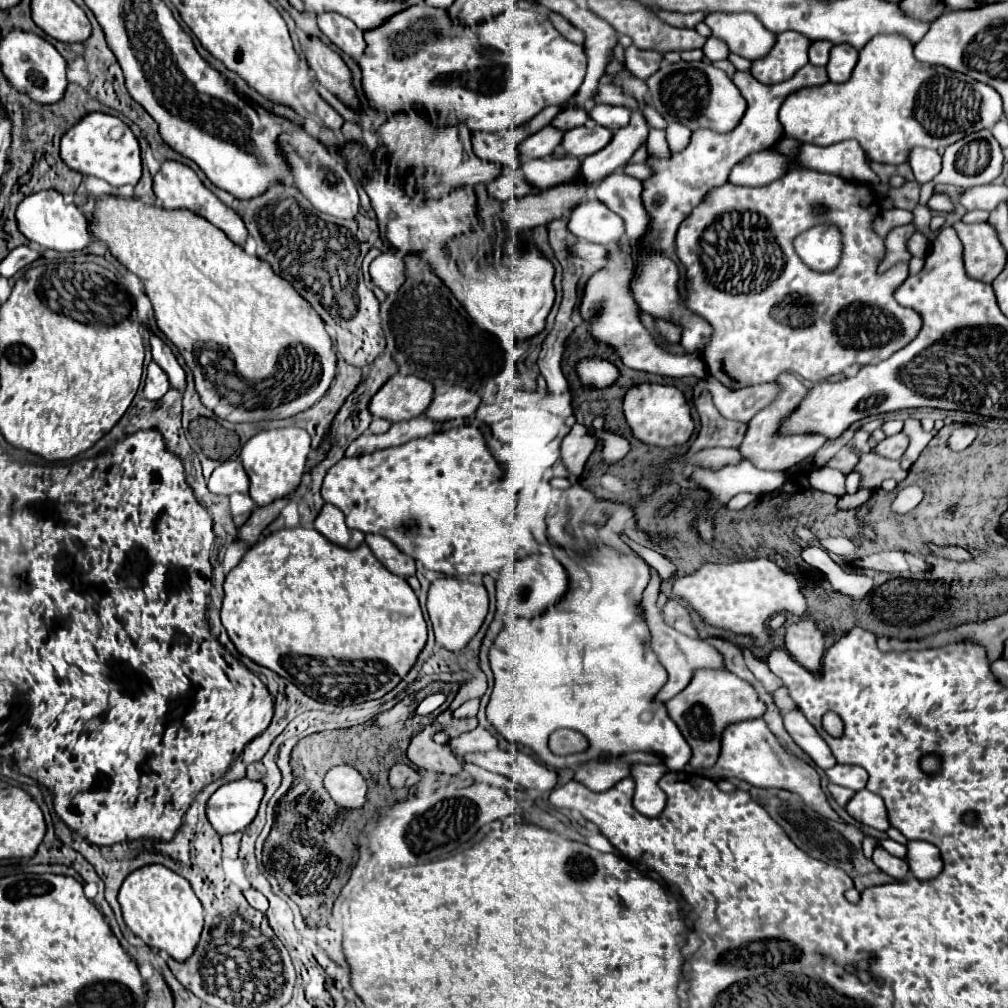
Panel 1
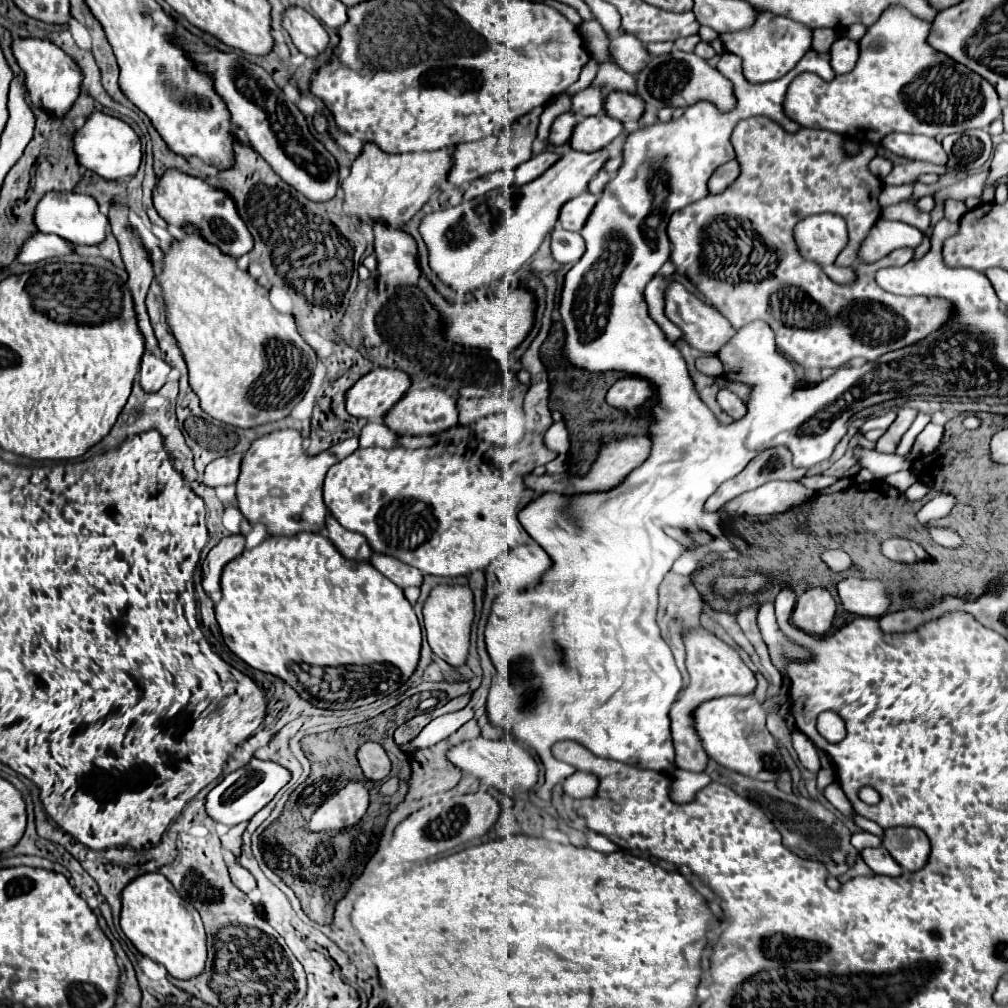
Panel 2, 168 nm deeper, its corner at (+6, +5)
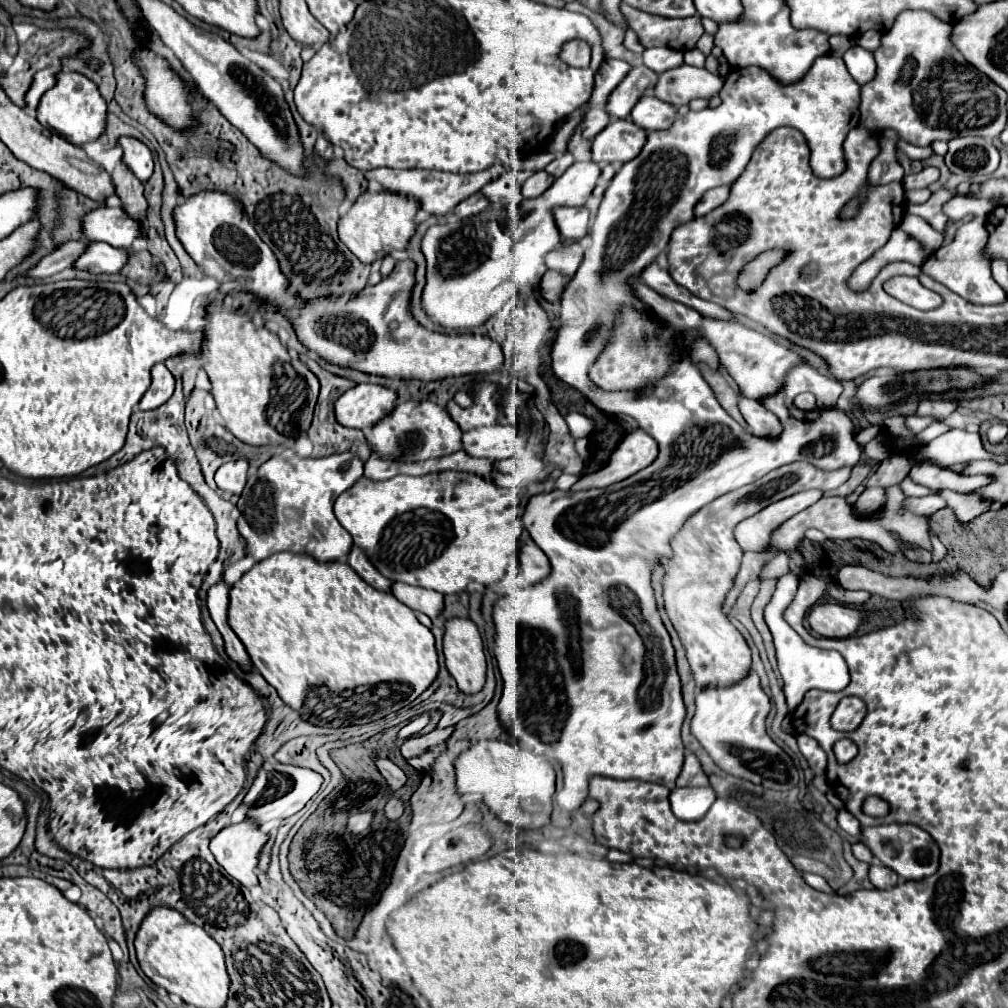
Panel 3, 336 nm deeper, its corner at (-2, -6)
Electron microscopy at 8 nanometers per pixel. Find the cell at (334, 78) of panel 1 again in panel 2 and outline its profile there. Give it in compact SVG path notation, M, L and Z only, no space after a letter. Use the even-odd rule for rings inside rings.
M289 8L283 14L283 28L289 32L297 50L309 58L317 58L329 46L329 36L323 24L303 8Z

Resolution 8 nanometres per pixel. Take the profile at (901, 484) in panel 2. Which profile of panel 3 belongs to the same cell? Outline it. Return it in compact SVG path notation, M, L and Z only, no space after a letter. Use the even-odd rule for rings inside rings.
M947 489L941 493L941 497L945 497L949 501L951 509L955 509L959 523L969 523L971 519L977 519L979 515L987 513L991 509L991 503L993 503L993 499L989 499L989 497L961 495L961 493L953 493Z

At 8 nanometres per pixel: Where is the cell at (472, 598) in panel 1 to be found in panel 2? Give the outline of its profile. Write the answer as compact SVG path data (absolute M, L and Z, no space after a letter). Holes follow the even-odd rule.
M439 584L431 590L423 606L425 634L431 650L451 666L461 666L469 652L469 634L475 618L475 602L469 586L461 584Z

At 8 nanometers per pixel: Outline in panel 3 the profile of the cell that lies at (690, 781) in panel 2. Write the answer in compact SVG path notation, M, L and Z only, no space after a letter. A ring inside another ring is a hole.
M675 787L671 791L673 813L683 821L701 819L715 801L715 791L711 787Z

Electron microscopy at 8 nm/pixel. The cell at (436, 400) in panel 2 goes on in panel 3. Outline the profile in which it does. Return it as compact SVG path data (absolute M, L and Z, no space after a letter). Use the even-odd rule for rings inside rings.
M405 401L397 403L395 409L383 417L383 421L371 427L367 433L367 445L371 447L371 453L379 453L379 457L391 457L393 461L427 461L459 451L461 429L437 403Z

